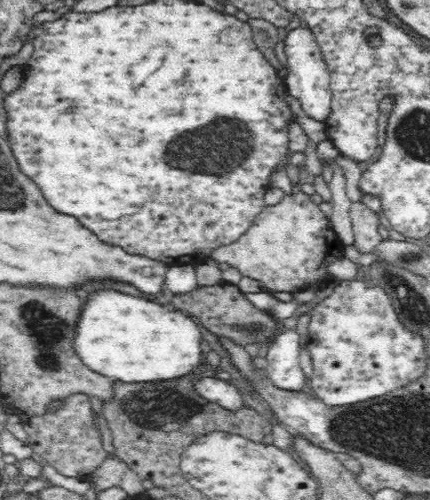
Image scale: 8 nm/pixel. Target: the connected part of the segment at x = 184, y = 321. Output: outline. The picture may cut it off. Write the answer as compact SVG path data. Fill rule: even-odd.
M99 290L89 296L83 308L75 350L91 370L103 376L123 382L155 382L175 380L193 372L201 362L201 341L201 330L189 316L169 312L143 298Z

